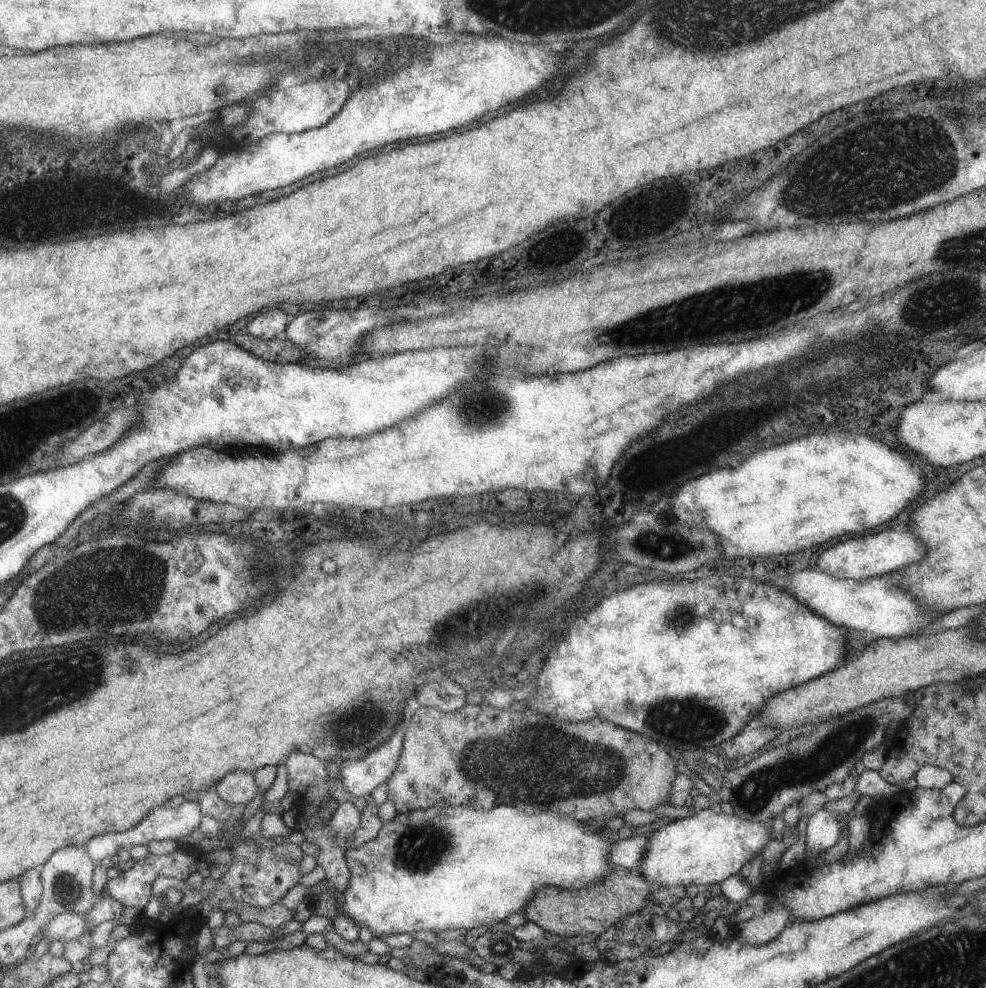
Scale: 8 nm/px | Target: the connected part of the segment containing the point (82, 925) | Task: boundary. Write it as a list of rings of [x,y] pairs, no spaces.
[[[64,912],[55,915],[41,930],[40,937],[45,941],[67,942],[71,939],[77,939],[85,931],[92,930],[86,922],[86,914],[78,915],[72,912]]]

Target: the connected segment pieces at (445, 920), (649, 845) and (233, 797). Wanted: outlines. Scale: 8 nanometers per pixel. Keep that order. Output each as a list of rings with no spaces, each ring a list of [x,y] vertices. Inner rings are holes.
[[[443,806],[431,808],[431,810],[415,809],[406,813],[396,813],[394,818],[377,831],[374,839],[363,844],[347,848],[344,851],[346,865],[349,869],[349,878],[342,892],[343,900],[337,904],[337,914],[345,919],[350,919],[359,927],[365,926],[373,936],[387,936],[387,934],[399,934],[415,932],[415,930],[431,930],[439,932],[455,928],[477,928],[483,924],[493,925],[503,921],[508,914],[517,912],[531,898],[531,895],[539,887],[555,887],[566,891],[577,890],[589,883],[600,881],[608,872],[612,870],[613,864],[607,860],[607,852],[613,843],[599,837],[599,831],[583,829],[581,822],[575,822],[571,816],[561,816],[553,812],[541,812],[533,816],[525,816],[523,812],[515,810],[513,806],[495,806],[489,812],[477,812],[465,806]]]
[[[699,809],[696,814],[686,816],[684,819],[672,819],[661,824],[652,833],[645,834],[647,842],[643,849],[640,861],[639,874],[648,882],[651,889],[654,887],[676,887],[684,889],[687,886],[702,888],[720,883],[732,874],[737,874],[739,869],[749,857],[755,856],[759,849],[763,849],[769,840],[775,839],[771,834],[771,824],[765,827],[762,823],[741,820],[733,814],[716,813],[711,809]]]
[[[229,771],[219,782],[213,784],[211,791],[230,805],[243,806],[249,804],[257,792],[254,776],[249,771]]]

